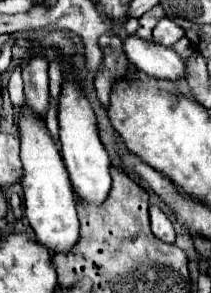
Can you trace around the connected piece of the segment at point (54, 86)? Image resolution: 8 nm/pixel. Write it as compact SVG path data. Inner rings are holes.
M58 59L50 61L48 77L50 77L50 95L54 99L58 99L58 95L60 95L60 81L62 81L62 69L60 69L60 61Z

